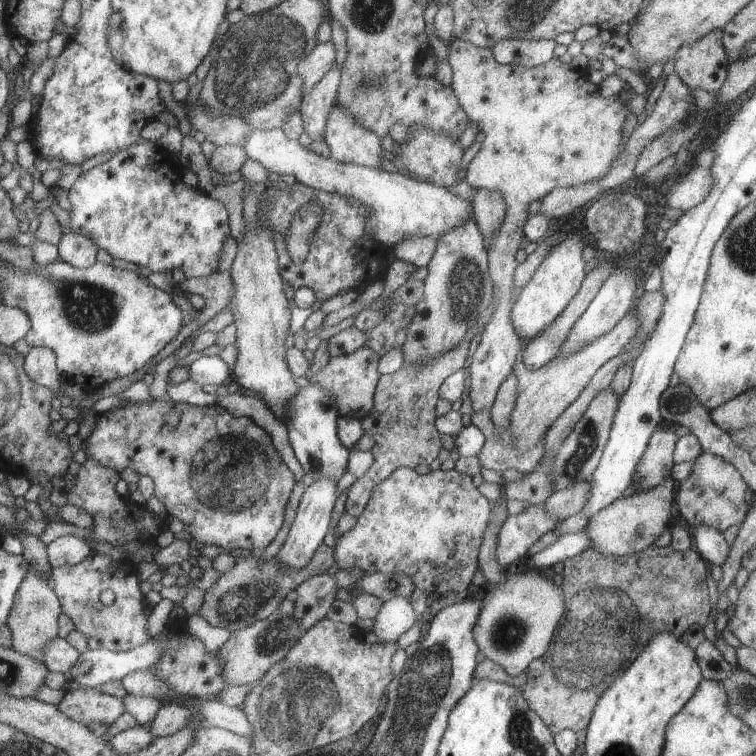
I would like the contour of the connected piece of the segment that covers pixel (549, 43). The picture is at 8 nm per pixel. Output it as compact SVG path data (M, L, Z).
M504 39L490 49L500 64L530 68L530 66L540 66L554 59L554 46L556 46L554 39L537 41Z

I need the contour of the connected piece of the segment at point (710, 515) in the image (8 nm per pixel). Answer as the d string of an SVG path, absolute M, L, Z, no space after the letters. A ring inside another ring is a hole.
M704 451L692 465L692 472L678 486L675 498L675 513L679 514L682 520L688 522L690 526L706 525L722 534L730 526L740 526L746 518L748 511L751 510L754 492L751 485L743 480L743 475L732 462L724 460L723 457Z

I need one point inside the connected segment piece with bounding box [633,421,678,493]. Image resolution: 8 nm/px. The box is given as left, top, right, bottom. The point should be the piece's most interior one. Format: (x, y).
(655, 466)

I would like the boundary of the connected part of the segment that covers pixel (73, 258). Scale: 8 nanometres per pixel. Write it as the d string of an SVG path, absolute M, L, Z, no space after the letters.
M68 228L57 247L59 258L72 266L88 268L97 261L99 246L86 235L70 232Z

